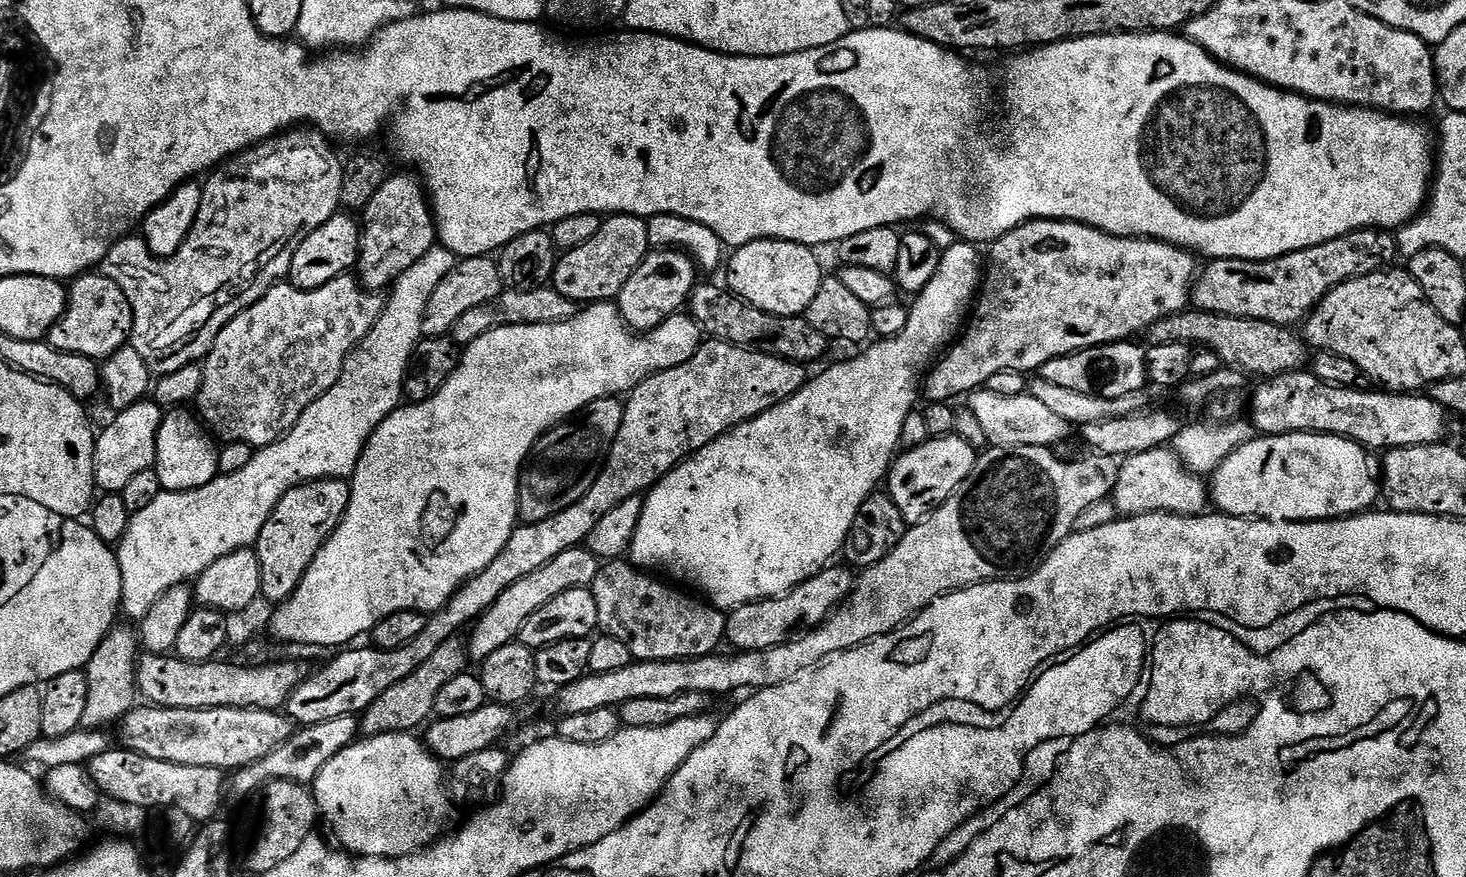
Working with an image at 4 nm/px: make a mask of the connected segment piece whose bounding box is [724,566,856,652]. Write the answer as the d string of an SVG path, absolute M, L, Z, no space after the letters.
M848 566L823 568L817 576L794 586L785 596L775 596L769 600L755 600L731 609L727 613L728 625L724 631L727 643L733 644L736 652L761 652L817 628L835 608L852 593L856 585L856 576Z

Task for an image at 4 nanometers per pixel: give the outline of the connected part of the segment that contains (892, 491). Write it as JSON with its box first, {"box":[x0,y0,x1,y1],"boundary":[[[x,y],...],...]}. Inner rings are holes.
{"box":[886,436,977,525],"boundary":[[[934,436],[909,452],[901,451],[888,469],[886,491],[892,497],[894,506],[902,510],[902,518],[908,525],[924,520],[940,504],[962,486],[964,479],[974,470],[977,449],[970,446],[961,436]],[[888,484],[888,485],[887,485]]]}

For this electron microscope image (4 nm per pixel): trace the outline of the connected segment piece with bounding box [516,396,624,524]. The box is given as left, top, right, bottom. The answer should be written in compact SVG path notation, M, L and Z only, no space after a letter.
M603 396L587 404L575 416L549 428L536 441L520 470L516 511L523 523L542 522L562 514L562 510L574 506L574 502L594 486L598 474L604 469L614 438L618 438L623 413L623 403L617 397Z

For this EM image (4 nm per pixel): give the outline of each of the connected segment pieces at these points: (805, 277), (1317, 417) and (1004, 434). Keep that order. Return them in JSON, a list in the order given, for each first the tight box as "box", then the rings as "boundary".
[{"box":[727,240,826,316],"boundary":[[[755,240],[735,249],[727,261],[727,287],[741,296],[746,302],[758,306],[758,310],[766,310],[779,316],[804,316],[810,302],[814,302],[814,294],[818,294],[818,286],[823,282],[826,272],[820,269],[820,260],[813,249],[806,244],[796,244],[793,240]]]},{"box":[1250,371,1449,450],"boundary":[[[1311,371],[1287,372],[1267,377],[1252,396],[1250,419],[1257,433],[1281,436],[1291,432],[1318,432],[1344,436],[1369,450],[1402,446],[1426,446],[1445,439],[1449,413],[1438,402],[1424,396],[1391,396],[1388,392],[1364,392],[1324,384]]]},{"box":[966,390,1070,448],"boundary":[[[977,390],[967,397],[966,407],[972,411],[974,418],[978,418],[982,430],[986,430],[986,438],[992,446],[1052,448],[1067,432],[1070,432],[1070,425],[1065,420],[1058,418],[1058,414],[1053,414],[1043,402],[1038,402],[1038,398],[1030,394],[1007,396],[1006,394],[994,394],[987,390]]]}]

